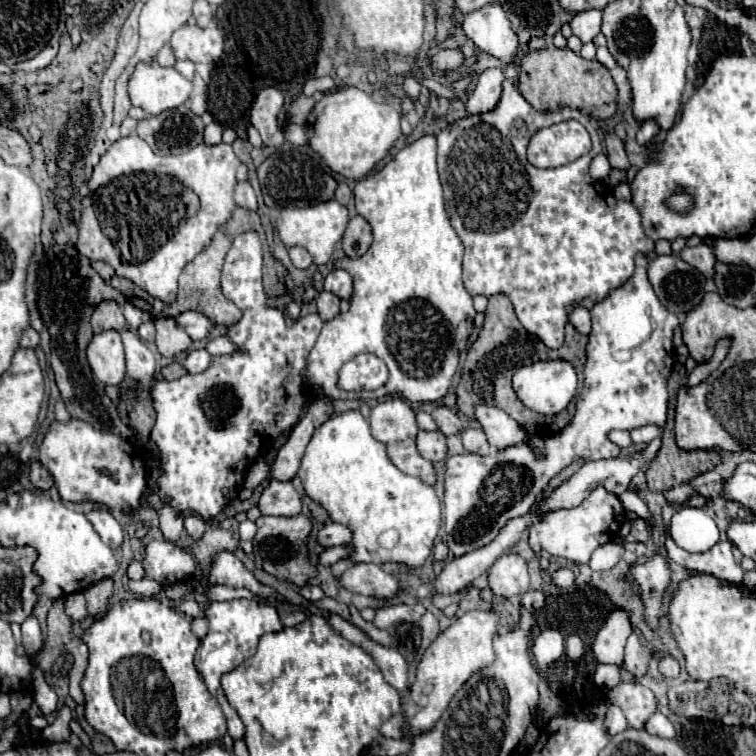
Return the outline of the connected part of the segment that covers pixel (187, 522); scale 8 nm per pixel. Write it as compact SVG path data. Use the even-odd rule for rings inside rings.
M188 516L184 518L184 528L192 540L200 540L206 530L206 522L200 516Z

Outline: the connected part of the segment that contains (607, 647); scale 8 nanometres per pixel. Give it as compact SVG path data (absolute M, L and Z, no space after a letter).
M614 608L604 620L602 628L596 634L592 650L598 662L614 662L622 664L626 638L632 634L630 612L624 608Z

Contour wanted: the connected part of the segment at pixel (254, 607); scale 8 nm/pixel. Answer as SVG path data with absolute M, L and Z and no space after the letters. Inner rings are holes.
M228 600L228 602L212 602L206 610L206 620L208 620L208 634L202 638L198 650L196 650L196 658L194 664L198 668L198 672L202 674L208 692L218 700L226 722L228 722L228 734L234 740L244 740L244 724L240 720L240 716L236 714L236 710L228 704L224 690L220 686L220 678L226 672L232 672L236 666L240 666L244 660L252 658L256 648L258 648L258 640L268 634L268 632L280 632L284 630L284 624L280 620L280 612L278 608L266 604L266 602L258 602L258 600Z

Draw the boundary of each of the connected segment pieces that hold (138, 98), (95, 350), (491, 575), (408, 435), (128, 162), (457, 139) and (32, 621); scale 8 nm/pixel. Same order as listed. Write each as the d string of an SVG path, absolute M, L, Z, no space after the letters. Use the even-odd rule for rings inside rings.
M156 62L138 64L128 82L132 104L142 108L150 116L178 108L188 100L190 92L190 80L186 80L174 68L162 68Z
M108 330L106 334L96 334L88 346L88 364L98 382L110 386L120 384L126 374L120 332Z
M504 554L494 562L494 566L488 570L488 584L490 590L496 596L514 600L516 596L530 590L530 578L528 578L528 566L518 554Z
M390 398L384 400L380 404L376 404L370 412L370 426L372 426L372 436L380 442L386 444L388 448L388 458L392 460L392 464L402 470L404 474L416 476L422 482L434 486L436 484L436 468L432 462L424 460L418 450L416 450L416 434L418 434L418 426L416 426L416 418L414 418L414 410L410 408L410 404L404 398Z
M138 134L116 140L100 158L92 178L88 180L90 194L82 200L80 236L76 244L78 252L92 262L104 260L114 268L116 276L134 282L152 298L158 298L166 304L174 302L182 268L212 242L216 230L228 222L236 208L232 194L236 186L238 166L240 160L232 152L230 144L198 144L196 148L178 156L158 156ZM182 188L192 190L200 198L200 210L192 218L186 218L184 214L184 204L180 200Z
M494 4L494 6L484 6L480 10L474 10L470 14L466 14L464 22L462 22L462 28L466 32L466 36L482 50L482 52L488 52L490 56L498 58L500 62L506 64L506 70L504 70L504 84L502 84L502 98L498 100L496 108L486 112L486 114L476 114L476 116L466 116L454 124L450 124L448 128L444 128L442 132L438 132L436 136L436 142L438 142L438 174L440 174L440 182L442 182L442 188L444 188L444 204L446 204L446 212L450 216L450 222L452 222L452 228L456 230L456 234L460 236L462 244L464 244L464 286L466 290L470 292L470 296L478 296L478 294L484 294L484 296L494 296L494 294L510 294L510 300L516 308L516 316L518 320L522 322L522 326L538 336L548 348L560 348L562 342L564 342L564 326L568 322L568 314L572 312L572 308L580 306L584 298L590 298L594 302L602 302L604 298L608 298L608 294L616 288L620 288L622 284L626 284L632 274L634 274L634 258L636 254L648 254L654 250L654 242L650 238L646 238L644 230L642 230L642 218L638 214L638 208L632 204L632 202L626 202L626 200L616 200L612 196L612 192L602 186L600 182L596 182L590 174L588 174L588 166L592 162L592 158L596 154L602 152L602 142L600 142L600 136L596 132L596 128L592 126L590 122L590 116L584 116L580 110L572 110L572 108L564 108L564 110L556 110L556 112L548 112L548 114L542 114L538 110L534 110L526 100L524 96L520 94L518 90L518 64L514 64L514 58L520 50L520 42L518 42L518 34L512 30L510 26L510 20L504 12L502 6ZM564 120L578 120L590 134L592 138L592 150L586 154L586 156L580 156L578 158L578 166L560 166L560 168L552 168L552 170L540 170L536 166L530 166L530 162L526 160L526 146L530 142L530 138L542 128L542 126L550 126L550 124L558 124L558 122L564 122Z
M30 614L22 622L22 644L30 654L36 654L42 648L42 632L40 632L38 618L34 614Z

